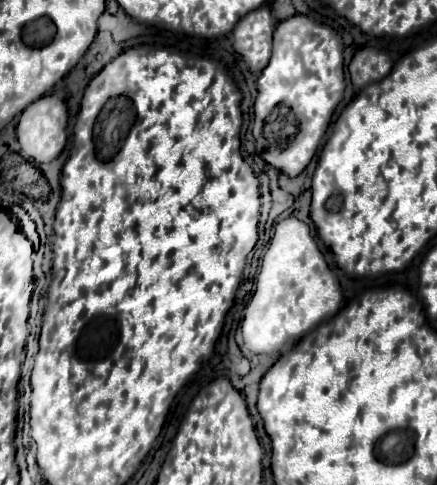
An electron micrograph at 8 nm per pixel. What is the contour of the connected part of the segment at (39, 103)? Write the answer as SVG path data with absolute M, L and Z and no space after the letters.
M54 94L42 96L34 104L26 106L24 112L20 114L18 124L16 124L16 136L18 136L20 148L24 150L24 154L30 156L34 162L54 160L66 144L66 120L68 120L66 104Z

